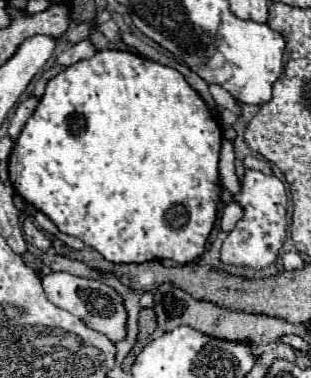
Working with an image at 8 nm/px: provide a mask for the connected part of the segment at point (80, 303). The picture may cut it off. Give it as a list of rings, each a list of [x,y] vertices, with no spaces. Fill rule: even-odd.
[[[50,273],[42,279],[46,297],[60,309],[70,311],[72,315],[80,317],[90,329],[104,333],[110,341],[124,339],[126,333],[126,309],[122,303],[122,297],[108,285],[104,285],[98,279],[84,279],[70,273]]]

